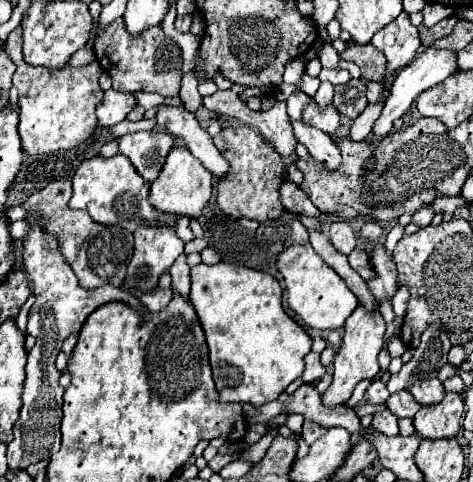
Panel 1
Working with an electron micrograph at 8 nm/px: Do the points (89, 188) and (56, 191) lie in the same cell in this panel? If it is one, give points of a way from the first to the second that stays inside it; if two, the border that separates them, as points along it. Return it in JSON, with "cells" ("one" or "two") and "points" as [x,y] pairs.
{"cells":"two","points":[[71,181],[72,196],[68,205],[73,210],[87,212],[99,224],[120,226],[133,233]]}

